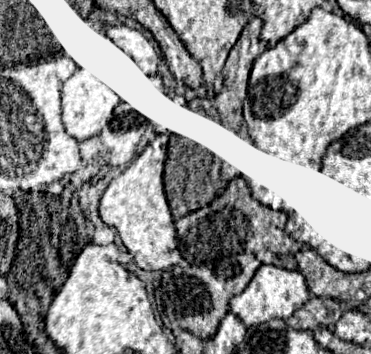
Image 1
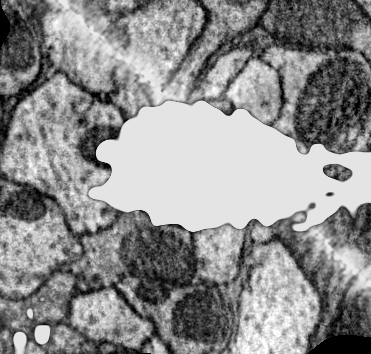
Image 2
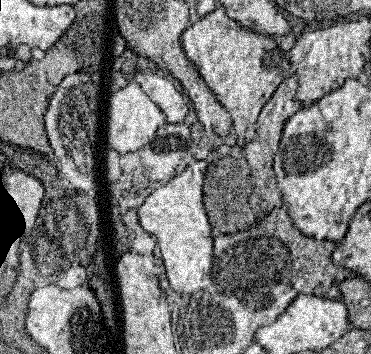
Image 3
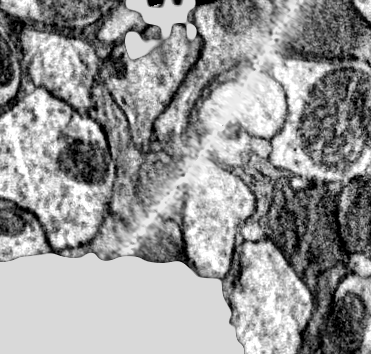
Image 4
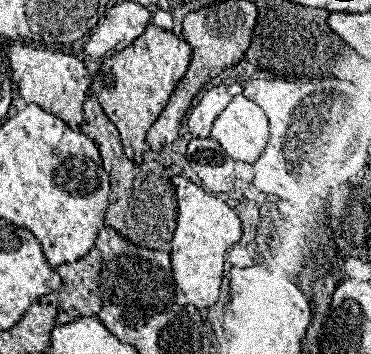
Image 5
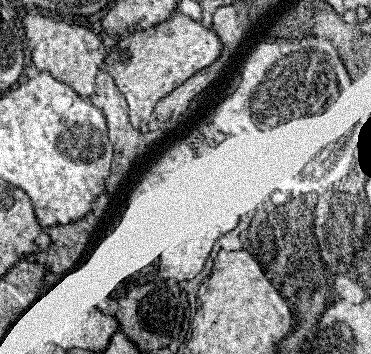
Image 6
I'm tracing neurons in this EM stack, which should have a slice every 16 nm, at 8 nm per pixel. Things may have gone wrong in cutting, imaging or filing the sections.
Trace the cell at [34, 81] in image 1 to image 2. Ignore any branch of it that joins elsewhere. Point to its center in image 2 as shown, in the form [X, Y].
[332, 98]

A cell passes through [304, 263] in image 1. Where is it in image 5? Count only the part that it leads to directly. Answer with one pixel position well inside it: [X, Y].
[32, 334]

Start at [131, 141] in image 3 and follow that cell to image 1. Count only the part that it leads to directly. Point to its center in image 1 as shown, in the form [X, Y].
[86, 102]

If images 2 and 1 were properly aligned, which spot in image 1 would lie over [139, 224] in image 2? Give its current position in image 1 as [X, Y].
[231, 203]

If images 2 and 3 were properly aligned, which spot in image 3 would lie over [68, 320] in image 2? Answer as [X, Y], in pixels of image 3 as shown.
[349, 326]

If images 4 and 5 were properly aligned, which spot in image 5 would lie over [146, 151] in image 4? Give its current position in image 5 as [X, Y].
[139, 163]

